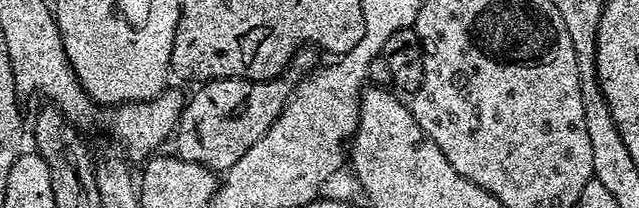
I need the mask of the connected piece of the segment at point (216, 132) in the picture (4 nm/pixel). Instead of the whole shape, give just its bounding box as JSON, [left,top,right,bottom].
[175,48,319,168]

